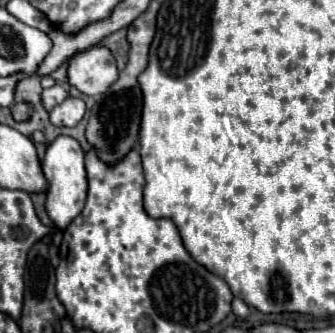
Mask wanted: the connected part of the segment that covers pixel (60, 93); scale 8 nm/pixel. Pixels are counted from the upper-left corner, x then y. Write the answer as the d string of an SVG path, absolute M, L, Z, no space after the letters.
M54 85L54 87L50 87L50 89L44 89L44 93L42 93L42 103L44 103L44 107L50 111L50 109L56 107L58 103L62 103L66 97L68 97L68 93L66 93L60 85Z

